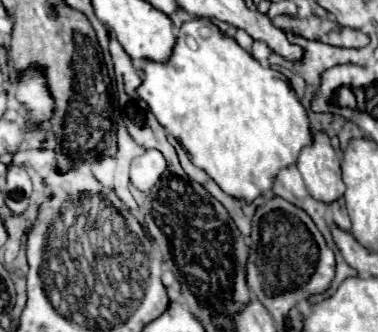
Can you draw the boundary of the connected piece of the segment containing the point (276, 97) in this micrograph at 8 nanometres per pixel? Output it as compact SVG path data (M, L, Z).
M208 18L182 24L168 64L148 62L138 94L150 106L156 120L178 140L180 146L184 146L190 162L202 168L226 194L244 200L246 204L268 194L278 172L294 166L300 150L312 144L308 112L296 98L296 92L284 74L264 68L232 38L226 38Z

